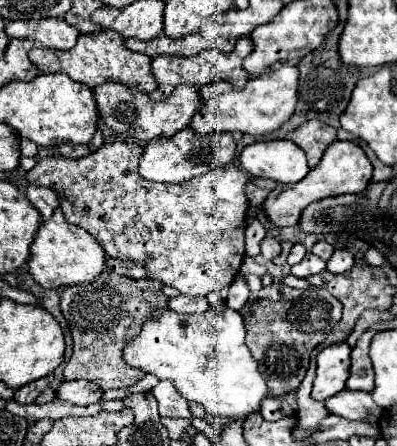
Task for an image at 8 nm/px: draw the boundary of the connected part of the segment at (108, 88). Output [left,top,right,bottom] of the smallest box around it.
[93,82,203,142]

